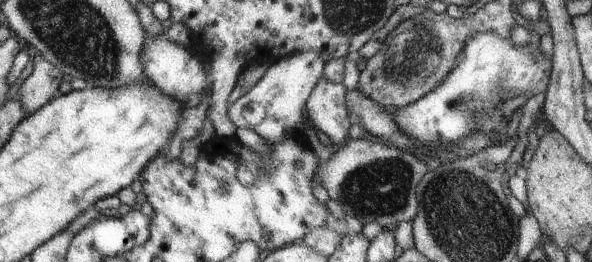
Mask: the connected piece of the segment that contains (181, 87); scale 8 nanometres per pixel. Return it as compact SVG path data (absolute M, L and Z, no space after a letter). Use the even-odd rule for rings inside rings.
M163 31L159 35L147 35L145 47L141 51L141 65L143 65L145 77L149 81L153 81L155 85L159 85L169 95L175 95L177 99L187 101L189 107L197 107L201 103L201 97L209 85L209 81L207 81L209 77L203 71L203 63L195 55L191 55L191 49L171 41L167 31Z

